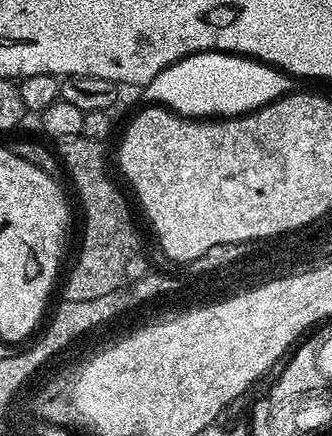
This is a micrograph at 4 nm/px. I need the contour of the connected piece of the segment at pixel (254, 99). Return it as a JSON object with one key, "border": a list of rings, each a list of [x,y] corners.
{"border":[[[225,51],[190,54],[174,62],[143,87],[146,102],[165,106],[183,117],[223,118],[250,113],[291,91],[291,77],[269,63]]]}

